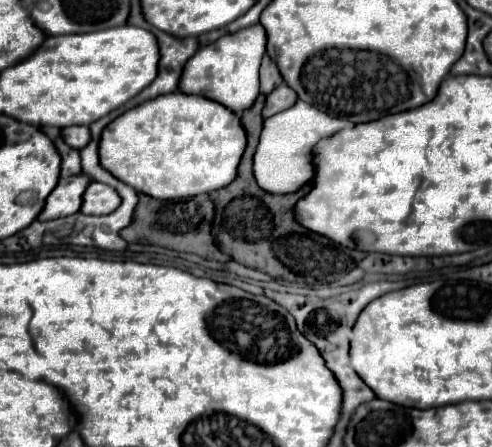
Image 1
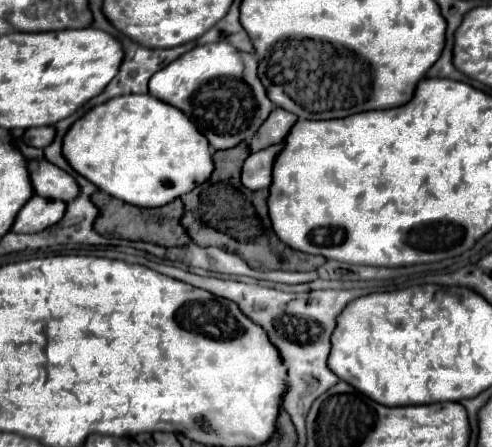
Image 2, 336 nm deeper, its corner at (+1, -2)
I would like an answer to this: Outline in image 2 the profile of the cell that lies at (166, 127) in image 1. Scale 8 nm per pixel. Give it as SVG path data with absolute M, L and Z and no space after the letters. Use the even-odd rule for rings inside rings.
M149 94L111 98L81 116L63 138L69 166L99 190L141 208L155 208L191 192L213 172L213 150L175 106Z

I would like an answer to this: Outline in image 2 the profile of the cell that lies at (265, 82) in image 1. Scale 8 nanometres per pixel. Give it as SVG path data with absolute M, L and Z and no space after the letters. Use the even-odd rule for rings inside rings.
M245 30L235 32L235 36L227 36L225 40L227 40L231 46L235 46L237 50L253 52L253 44L251 44L251 40L249 40L249 36L247 36L247 32L245 32Z

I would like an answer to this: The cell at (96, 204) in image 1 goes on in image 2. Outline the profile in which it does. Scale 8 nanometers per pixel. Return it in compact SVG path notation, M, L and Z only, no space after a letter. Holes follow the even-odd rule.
M45 158L29 160L27 168L33 194L61 202L71 202L77 196L77 182Z

